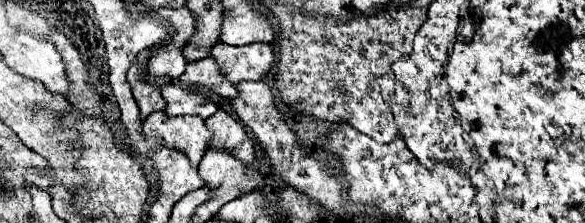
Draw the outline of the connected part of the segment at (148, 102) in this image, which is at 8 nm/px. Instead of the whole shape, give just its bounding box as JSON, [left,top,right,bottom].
[127,50,165,120]

